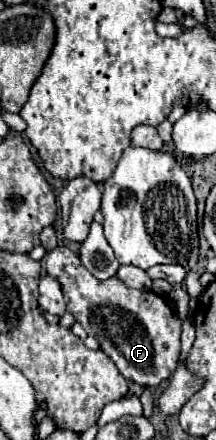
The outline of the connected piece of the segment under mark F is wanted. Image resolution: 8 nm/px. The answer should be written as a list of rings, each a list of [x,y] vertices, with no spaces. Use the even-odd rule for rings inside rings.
[[[58,246],[52,252],[46,254],[46,270],[52,278],[56,278],[62,286],[64,292],[64,300],[68,304],[68,312],[72,312],[72,316],[88,330],[88,334],[92,334],[100,348],[112,358],[112,362],[116,364],[116,368],[120,370],[120,374],[126,380],[134,380],[140,386],[160,386],[166,378],[172,376],[172,372],[178,366],[178,356],[180,356],[180,334],[182,334],[182,320],[176,316],[176,312],[172,310],[170,302],[156,294],[156,292],[144,292],[144,290],[132,290],[124,284],[120,284],[120,280],[114,276],[106,282],[96,280],[80,262],[78,254],[74,254],[72,250],[68,250],[66,246]],[[104,308],[108,308],[108,312],[116,312],[120,320],[114,320],[114,316],[104,318],[100,324],[96,322],[96,312],[102,312]]]

